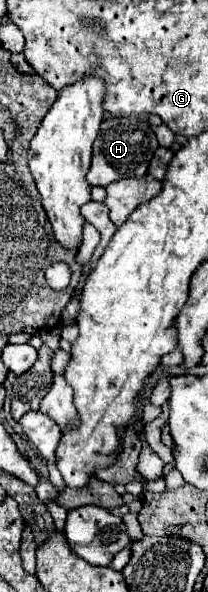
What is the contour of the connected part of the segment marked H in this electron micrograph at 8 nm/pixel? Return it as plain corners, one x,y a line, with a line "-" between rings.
113,116
101,122
99,136
93,144
93,162
87,174
87,182
91,186
109,186
121,178
145,176
149,162
159,148
155,132
141,116

